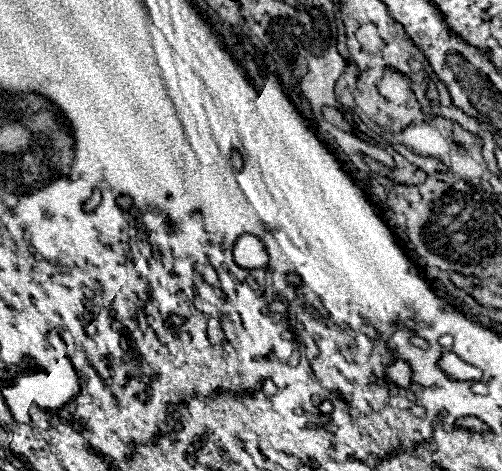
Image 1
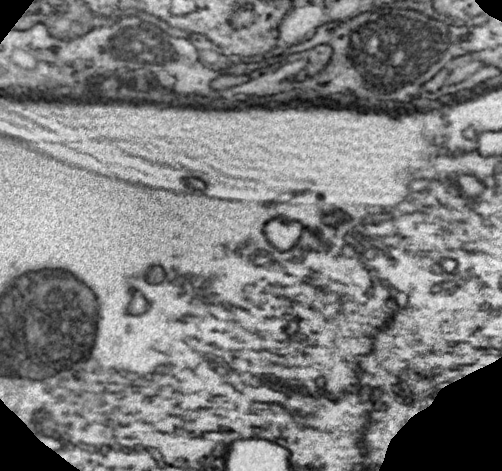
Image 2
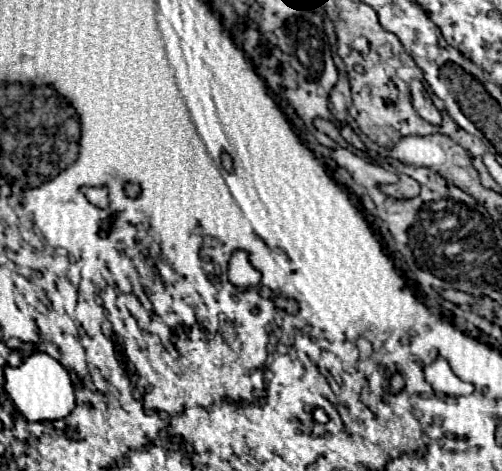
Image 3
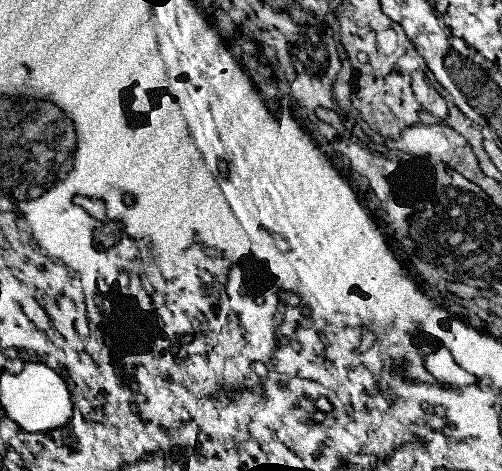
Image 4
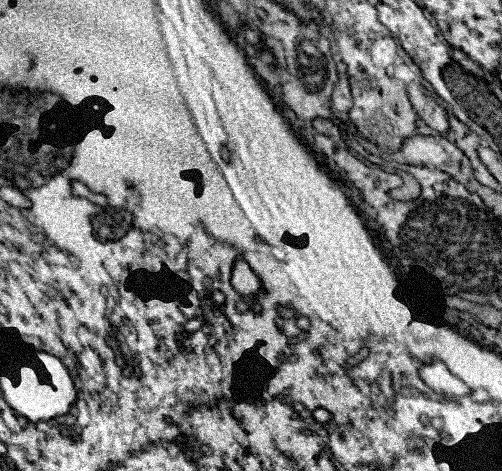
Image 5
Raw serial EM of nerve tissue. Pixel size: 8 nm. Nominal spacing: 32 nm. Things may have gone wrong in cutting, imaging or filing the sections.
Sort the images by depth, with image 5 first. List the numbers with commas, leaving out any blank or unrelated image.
5, 4, 3, 2, 1

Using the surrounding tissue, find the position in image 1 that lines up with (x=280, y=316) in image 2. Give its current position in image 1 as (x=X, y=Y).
(x=182, y=303)

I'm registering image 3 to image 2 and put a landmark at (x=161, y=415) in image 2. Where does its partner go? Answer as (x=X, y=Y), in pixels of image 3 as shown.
(x=24, y=281)

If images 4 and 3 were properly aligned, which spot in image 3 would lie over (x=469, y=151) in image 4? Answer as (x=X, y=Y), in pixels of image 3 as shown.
(x=466, y=162)

